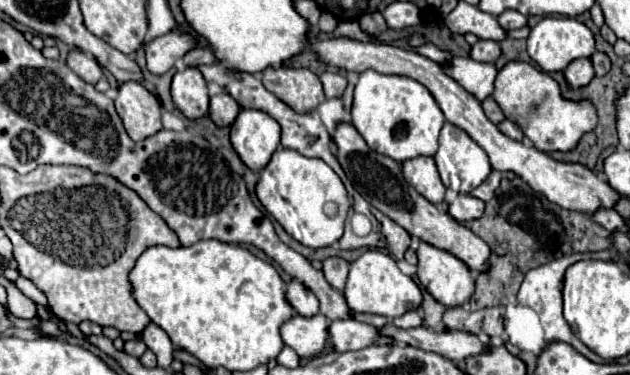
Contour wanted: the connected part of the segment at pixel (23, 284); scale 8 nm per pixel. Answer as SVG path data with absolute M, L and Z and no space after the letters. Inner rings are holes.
M20 276L18 280L16 280L16 286L28 296L28 298L32 298L36 304L42 304L44 308L46 308L46 300L44 300L44 294L28 280L28 278L24 278L24 276Z

